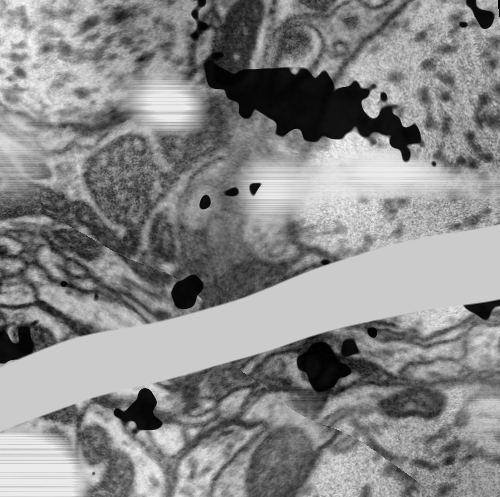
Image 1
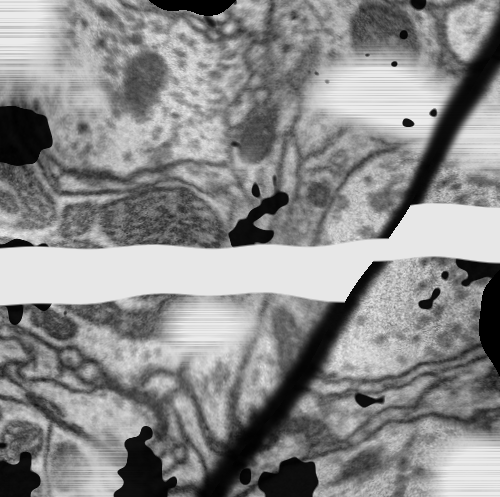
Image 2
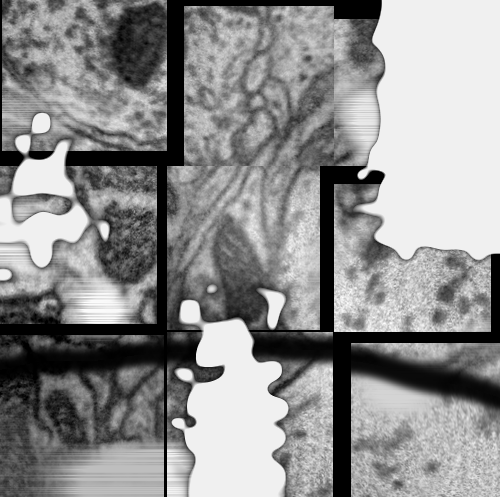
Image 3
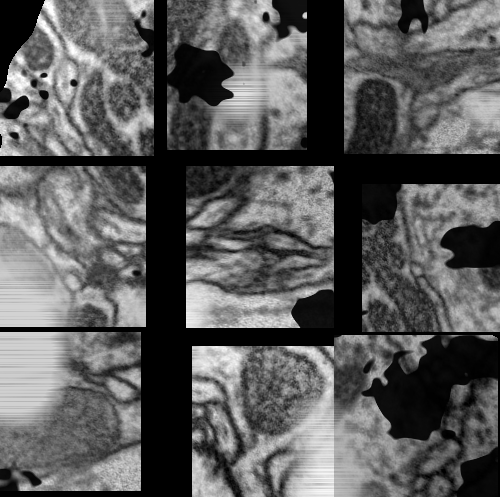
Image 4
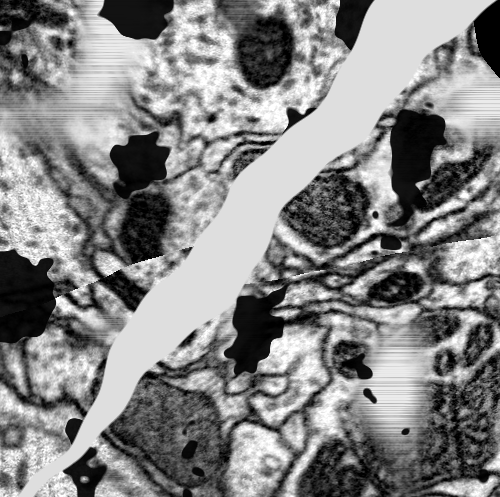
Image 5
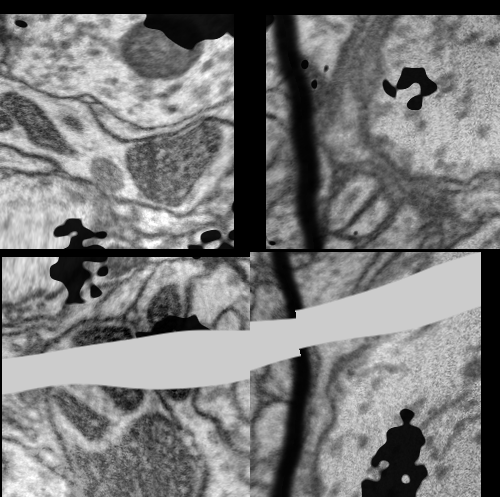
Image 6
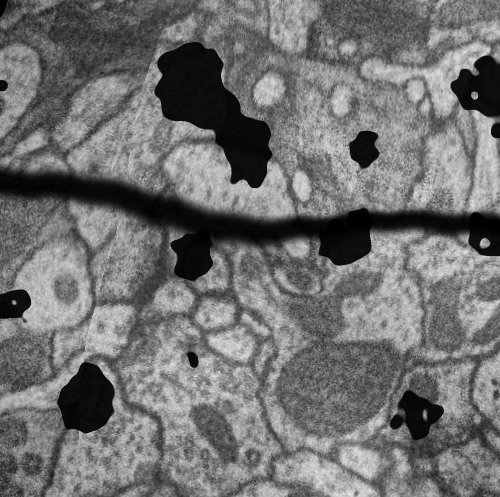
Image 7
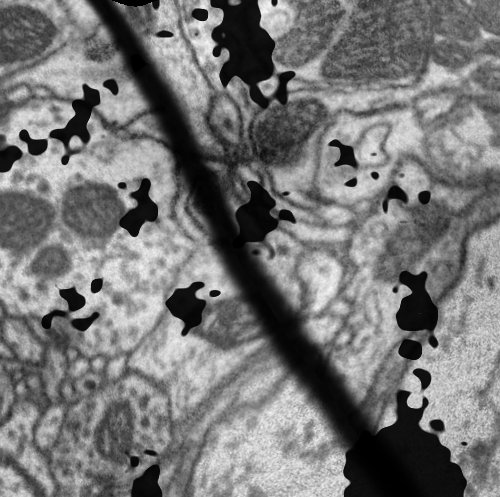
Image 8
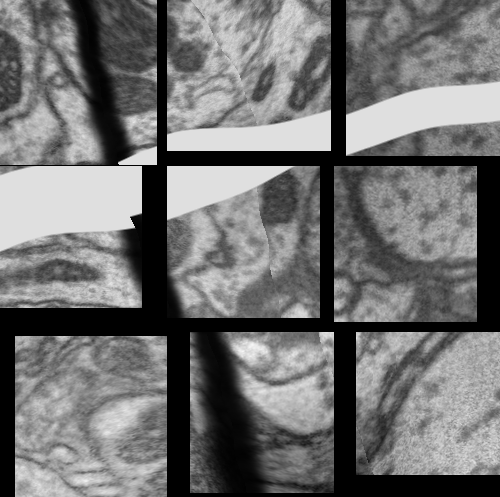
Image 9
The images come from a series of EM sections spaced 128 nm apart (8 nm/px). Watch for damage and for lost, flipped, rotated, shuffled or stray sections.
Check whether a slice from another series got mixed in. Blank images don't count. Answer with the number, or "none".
7

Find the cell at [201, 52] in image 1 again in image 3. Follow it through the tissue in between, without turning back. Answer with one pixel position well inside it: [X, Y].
[258, 72]

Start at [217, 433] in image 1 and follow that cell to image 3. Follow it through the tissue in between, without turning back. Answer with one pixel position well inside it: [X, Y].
[117, 414]

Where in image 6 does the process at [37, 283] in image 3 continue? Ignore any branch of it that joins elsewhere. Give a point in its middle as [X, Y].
[150, 221]

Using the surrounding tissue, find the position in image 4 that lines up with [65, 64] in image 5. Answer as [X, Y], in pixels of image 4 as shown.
[487, 34]

